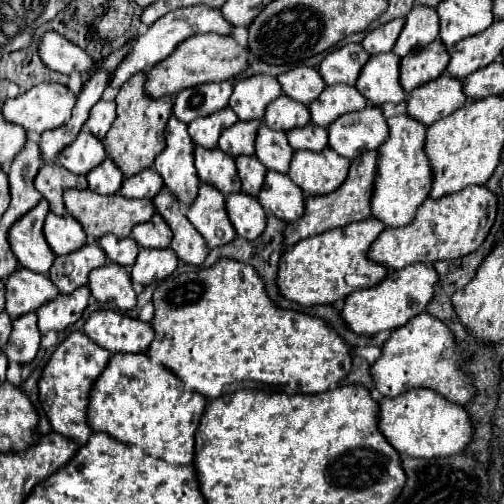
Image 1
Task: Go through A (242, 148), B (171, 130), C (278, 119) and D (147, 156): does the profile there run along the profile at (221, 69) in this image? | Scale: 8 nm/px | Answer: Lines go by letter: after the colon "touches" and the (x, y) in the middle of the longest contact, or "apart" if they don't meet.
A: apart
B: apart
C: apart
D: touches (148, 95)

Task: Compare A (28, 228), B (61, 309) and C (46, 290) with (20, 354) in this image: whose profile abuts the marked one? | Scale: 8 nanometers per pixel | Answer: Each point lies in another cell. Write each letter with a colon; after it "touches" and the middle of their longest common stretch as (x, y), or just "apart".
A: apart
B: touches (37, 323)
C: touches (23, 315)

